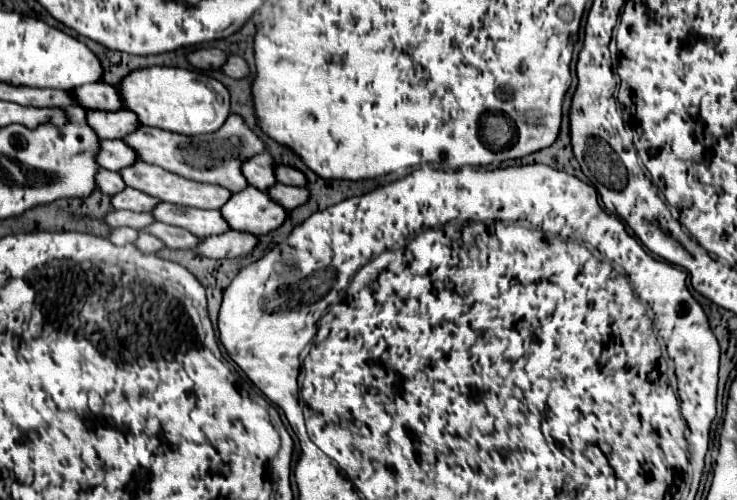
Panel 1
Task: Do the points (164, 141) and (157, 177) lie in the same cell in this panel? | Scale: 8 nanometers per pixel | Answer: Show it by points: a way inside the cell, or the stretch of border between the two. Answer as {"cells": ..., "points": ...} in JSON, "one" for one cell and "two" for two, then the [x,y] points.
{"cells":"two","points":[[138,159],[149,164],[156,164],[169,172],[183,176],[183,178],[212,184]]}

